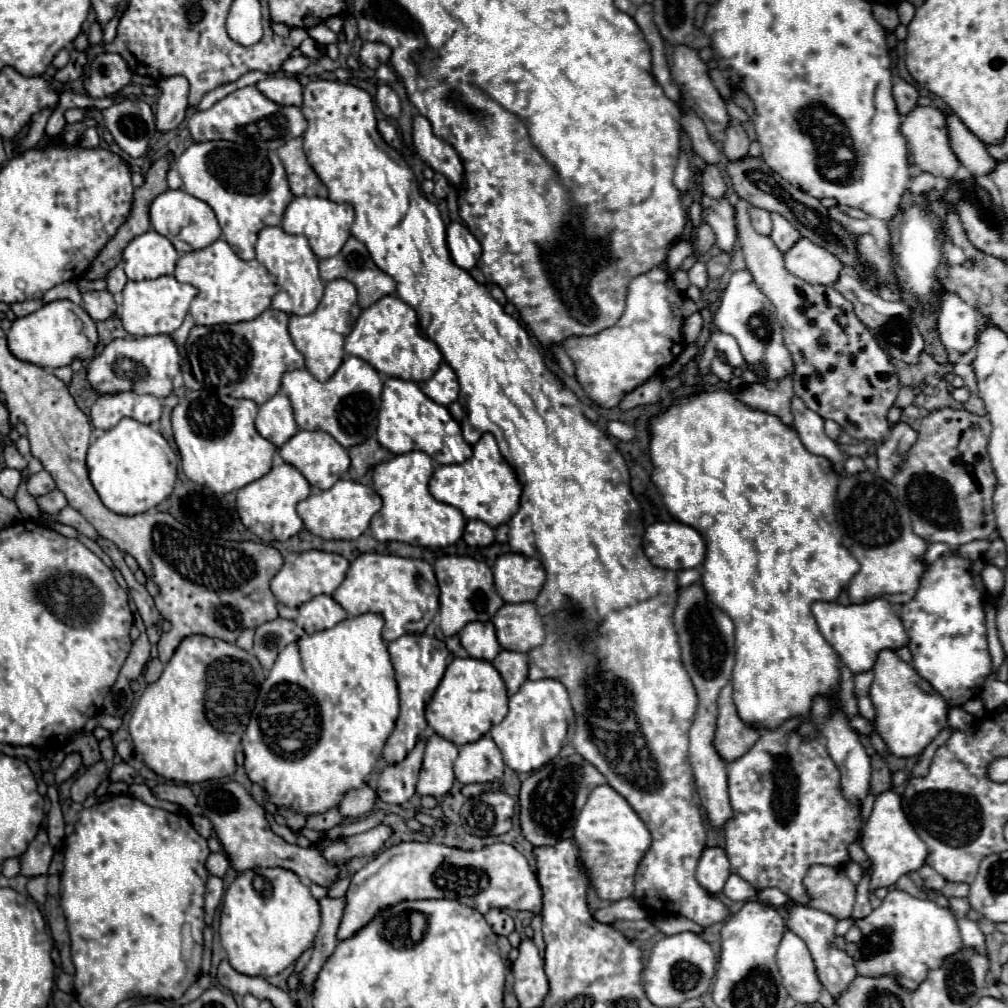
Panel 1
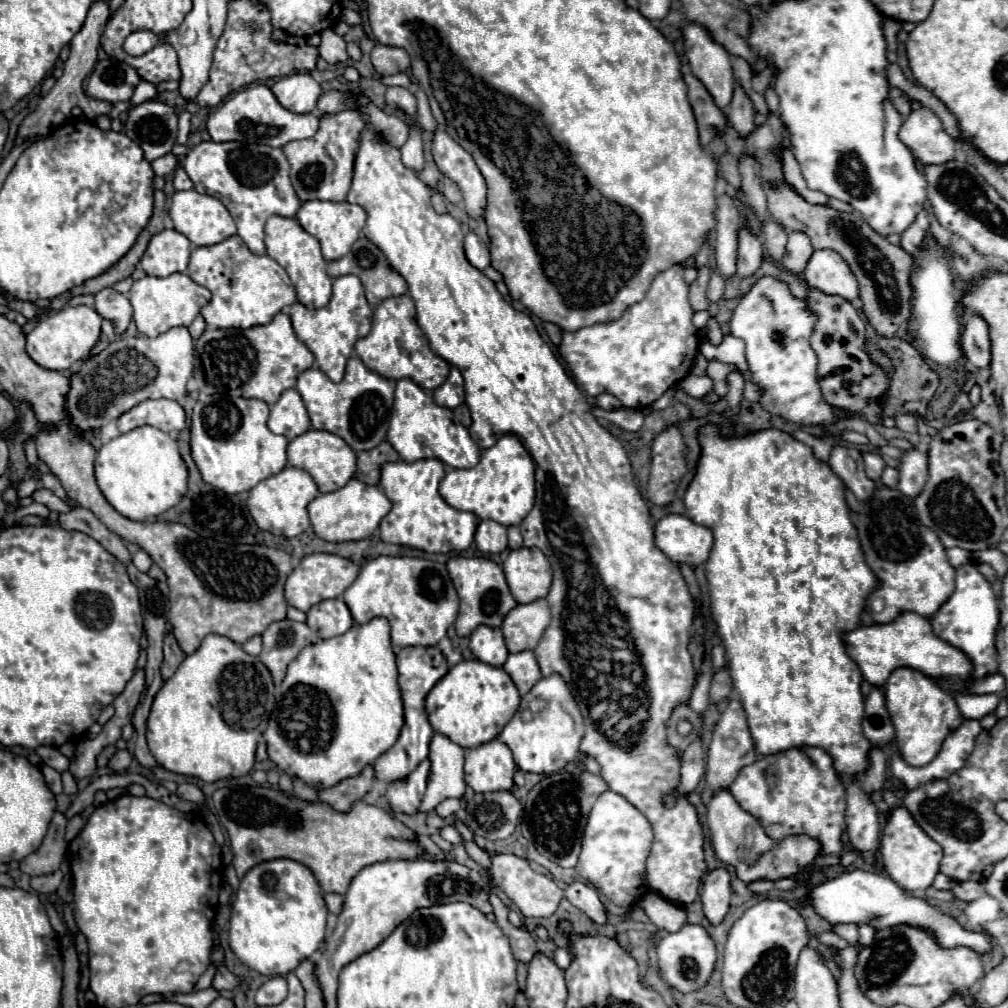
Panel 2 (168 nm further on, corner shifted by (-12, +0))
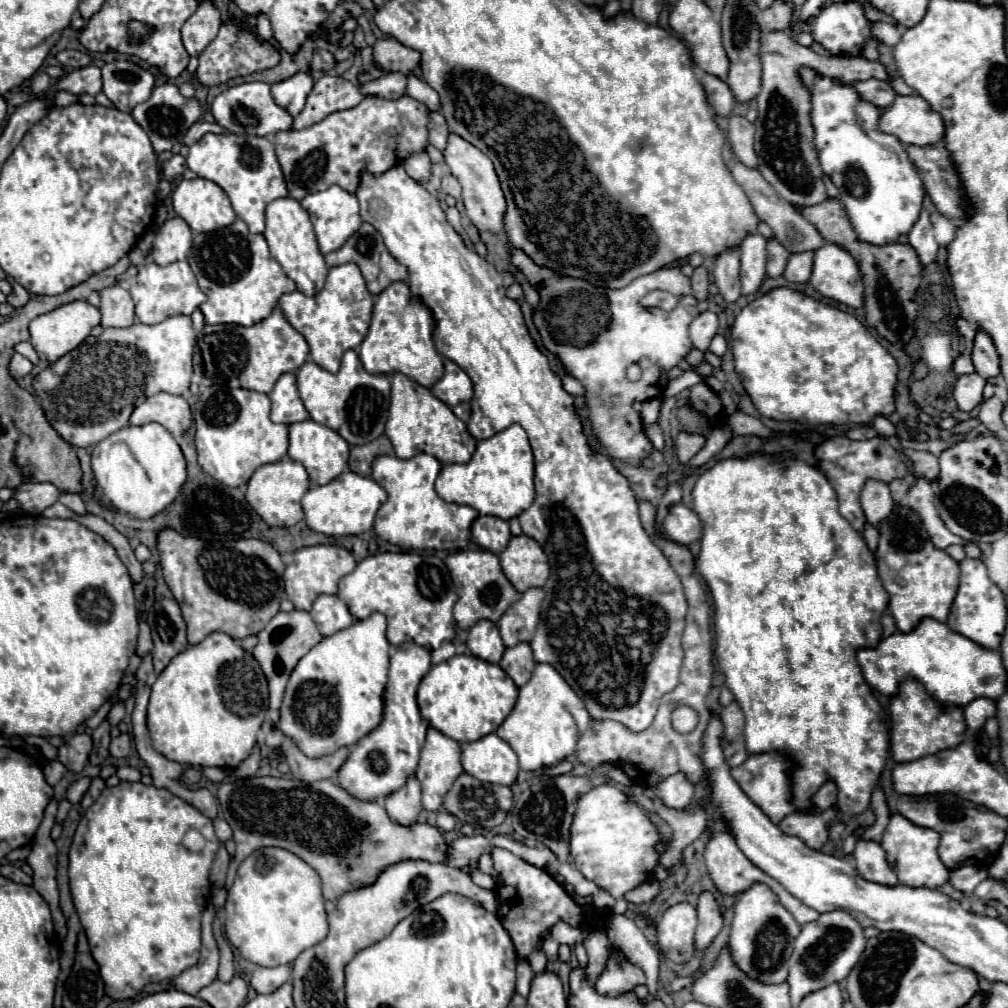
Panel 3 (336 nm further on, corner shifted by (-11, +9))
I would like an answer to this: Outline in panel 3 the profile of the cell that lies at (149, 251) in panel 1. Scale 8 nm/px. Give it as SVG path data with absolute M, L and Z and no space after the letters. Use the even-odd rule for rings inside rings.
M166 219L152 247L152 259L158 265L170 265L174 261L184 261L192 249L192 231L184 219Z

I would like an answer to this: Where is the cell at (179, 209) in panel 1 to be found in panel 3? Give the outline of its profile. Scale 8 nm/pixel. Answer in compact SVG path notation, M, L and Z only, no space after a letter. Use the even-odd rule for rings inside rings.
M182 179L172 191L172 207L196 233L210 233L236 221L228 195L208 179Z

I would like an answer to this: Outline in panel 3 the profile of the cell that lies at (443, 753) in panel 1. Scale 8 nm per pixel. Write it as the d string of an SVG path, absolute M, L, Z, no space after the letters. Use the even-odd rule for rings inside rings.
M428 727L426 743L424 743L424 747L422 747L419 761L416 775L418 775L418 779L422 781L422 805L424 805L424 809L428 809L428 811L438 811L438 809L442 807L444 797L446 797L448 789L452 787L454 779L464 773L464 769L462 769L462 765L460 765L460 745L458 745L458 741L446 737L446 735L440 733L438 729Z

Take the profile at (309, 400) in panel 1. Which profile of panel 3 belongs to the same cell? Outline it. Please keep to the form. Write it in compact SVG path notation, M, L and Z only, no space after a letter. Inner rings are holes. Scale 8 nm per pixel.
M346 351L340 371L336 375L328 373L314 361L304 363L296 371L298 393L304 401L306 411L316 423L334 427L350 445L364 445L378 439L384 433L388 407L390 407L390 377L368 373L356 351Z

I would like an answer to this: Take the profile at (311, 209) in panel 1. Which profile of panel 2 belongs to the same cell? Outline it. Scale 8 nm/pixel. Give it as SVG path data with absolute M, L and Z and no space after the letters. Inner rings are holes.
M309 200L309 202L301 204L301 208L297 212L297 220L311 236L315 236L319 240L323 258L327 262L331 262L331 260L343 258L351 250L351 246L355 244L355 240L361 234L361 228L363 228L363 224L367 220L367 214L365 214L365 210L361 206L353 206L349 202Z

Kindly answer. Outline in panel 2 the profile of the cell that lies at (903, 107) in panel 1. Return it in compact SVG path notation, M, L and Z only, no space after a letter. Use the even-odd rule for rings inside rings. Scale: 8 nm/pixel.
M891 88L891 90L889 90L889 100L891 100L891 104L895 106L895 110L897 110L903 118L907 118L907 116L911 114L911 100L909 100L909 96L905 96L901 90Z

